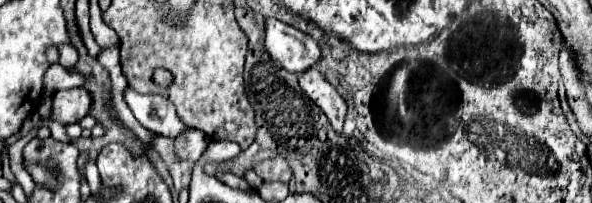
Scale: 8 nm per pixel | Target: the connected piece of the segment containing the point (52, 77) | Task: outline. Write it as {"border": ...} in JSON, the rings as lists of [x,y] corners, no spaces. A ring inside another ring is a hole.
{"border":[[[59,63],[51,65],[49,71],[45,73],[45,91],[53,93],[59,89],[65,89],[65,85],[75,85],[75,87],[83,87],[83,75],[79,75],[77,71],[67,71],[63,69]]]}

